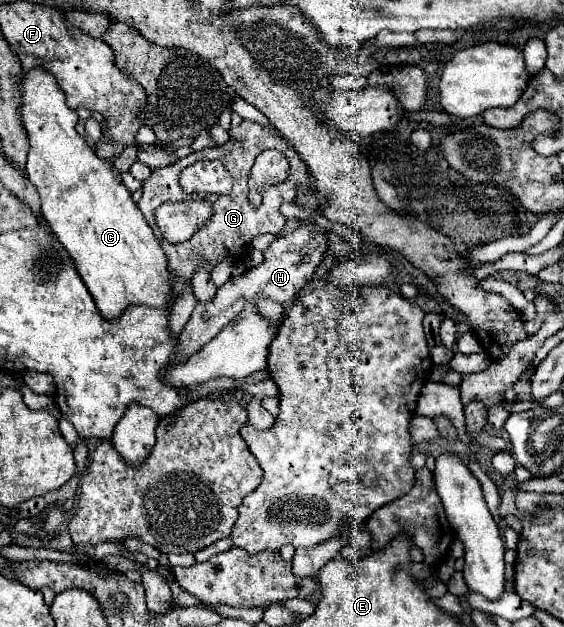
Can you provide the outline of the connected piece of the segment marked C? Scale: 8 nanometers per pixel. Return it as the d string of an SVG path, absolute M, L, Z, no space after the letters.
M33 67L19 73L17 89L21 93L19 117L21 125L29 137L27 153L27 179L35 185L41 197L41 211L45 221L51 227L51 233L71 255L75 269L85 281L89 293L93 295L99 311L105 319L115 319L129 305L151 305L167 307L167 297L171 297L167 257L161 251L153 229L147 225L137 203L131 199L131 193L121 183L121 177L113 173L113 165L95 155L87 141L75 131L79 121L77 113L67 107L65 93L59 89L55 77L43 67Z

